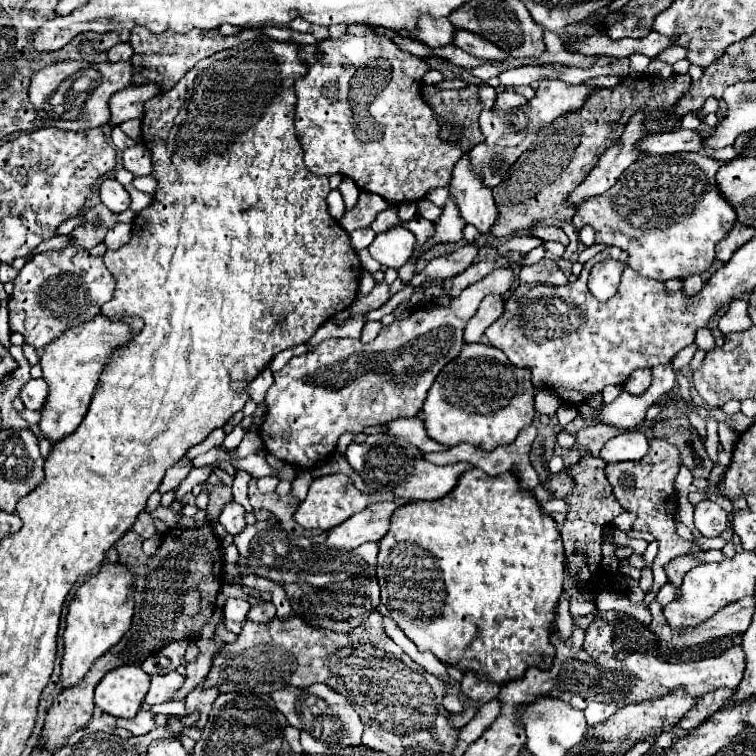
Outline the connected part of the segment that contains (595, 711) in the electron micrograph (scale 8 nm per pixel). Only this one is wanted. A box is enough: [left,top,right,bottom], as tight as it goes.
[585,703,617,723]

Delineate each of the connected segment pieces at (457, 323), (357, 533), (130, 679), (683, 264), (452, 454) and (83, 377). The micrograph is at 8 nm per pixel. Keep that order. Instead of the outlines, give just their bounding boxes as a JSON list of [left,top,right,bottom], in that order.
[[259,269,515,469],[325,501,399,549],[95,665,151,719],[571,153,735,279],[425,423,539,491],[39,313,143,443]]

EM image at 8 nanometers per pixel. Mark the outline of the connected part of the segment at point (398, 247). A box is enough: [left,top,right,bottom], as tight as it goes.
[369,225,415,269]

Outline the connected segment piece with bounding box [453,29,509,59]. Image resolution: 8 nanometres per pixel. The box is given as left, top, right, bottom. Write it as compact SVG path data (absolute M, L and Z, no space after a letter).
M455 29L453 45L457 45L459 49L463 49L475 57L483 57L483 59L505 59L505 57L509 57L507 51L501 51L497 45L489 43L487 39L481 39L481 35L473 35L471 31L465 31L465 29Z

